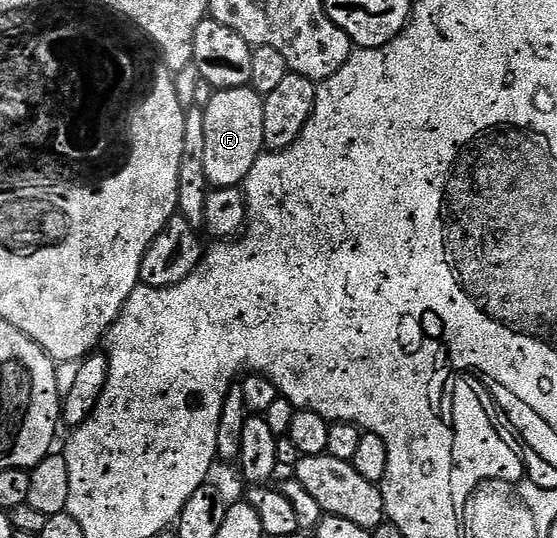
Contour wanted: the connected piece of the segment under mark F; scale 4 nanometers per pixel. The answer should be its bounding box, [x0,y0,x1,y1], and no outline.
[202,85,265,189]

